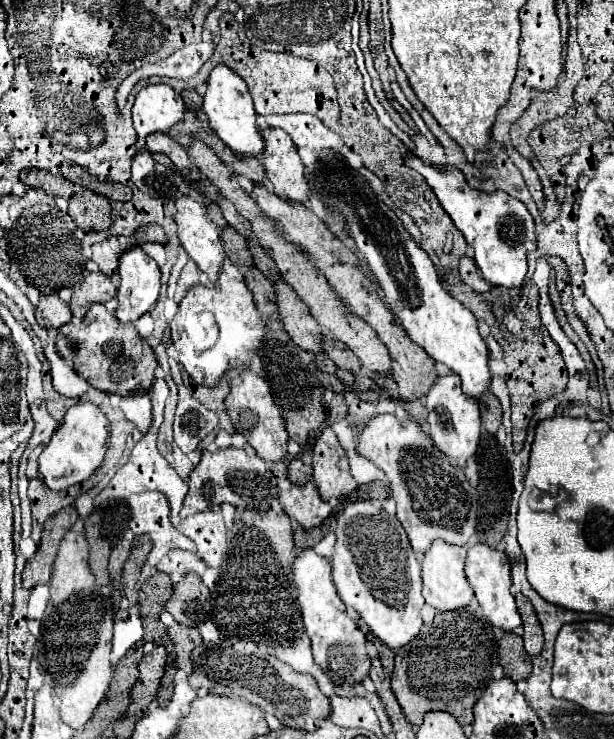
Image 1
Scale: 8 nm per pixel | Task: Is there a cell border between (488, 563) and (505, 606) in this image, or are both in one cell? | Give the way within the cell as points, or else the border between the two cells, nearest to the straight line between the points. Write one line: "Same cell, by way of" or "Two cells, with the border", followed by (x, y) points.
Same cell, by way of (501, 585)

